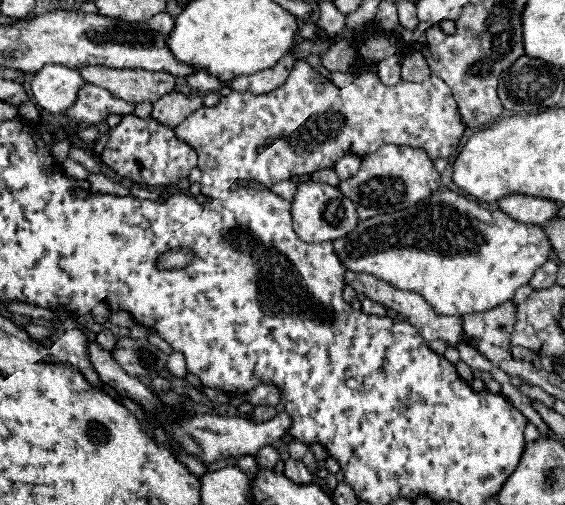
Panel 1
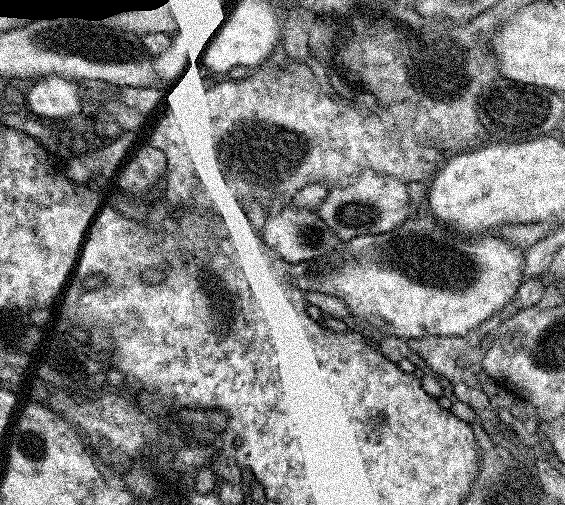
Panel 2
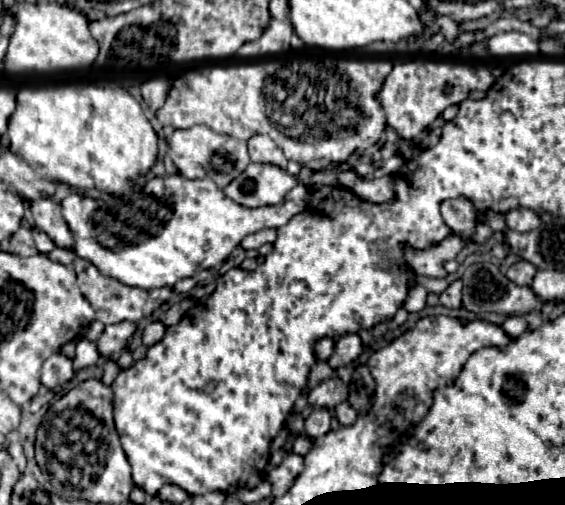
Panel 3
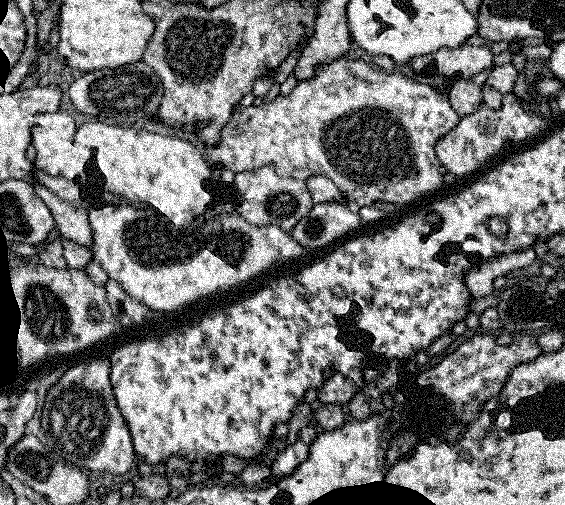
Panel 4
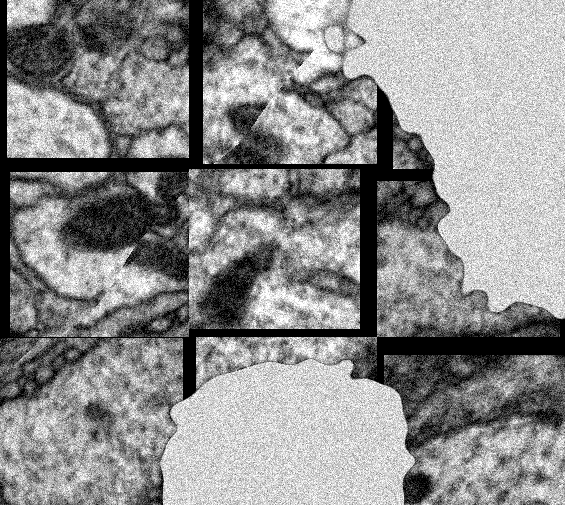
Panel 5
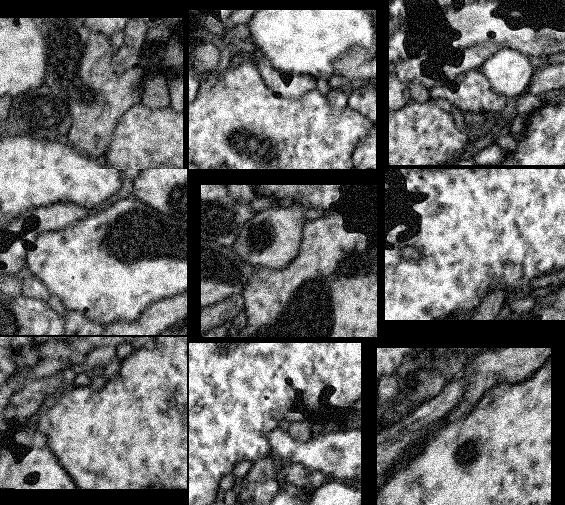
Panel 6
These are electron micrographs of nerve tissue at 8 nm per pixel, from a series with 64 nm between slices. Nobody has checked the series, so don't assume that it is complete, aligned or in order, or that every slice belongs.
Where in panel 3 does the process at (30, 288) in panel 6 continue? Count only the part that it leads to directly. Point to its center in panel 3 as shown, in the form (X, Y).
(44, 244)

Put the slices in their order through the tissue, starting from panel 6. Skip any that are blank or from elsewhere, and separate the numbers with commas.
6, 1, 5, 2, 4, 3

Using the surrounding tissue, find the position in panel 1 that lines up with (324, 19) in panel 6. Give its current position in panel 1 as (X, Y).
(225, 20)

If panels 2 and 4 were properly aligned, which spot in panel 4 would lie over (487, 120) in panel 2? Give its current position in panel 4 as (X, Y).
(150, 104)

